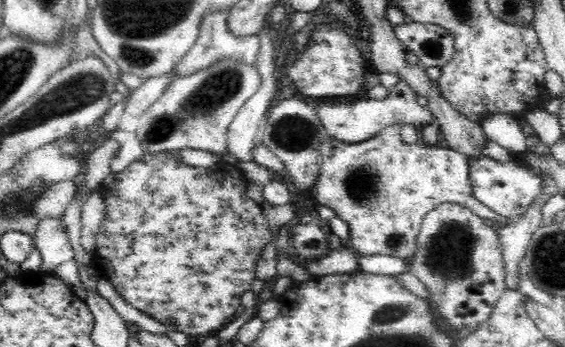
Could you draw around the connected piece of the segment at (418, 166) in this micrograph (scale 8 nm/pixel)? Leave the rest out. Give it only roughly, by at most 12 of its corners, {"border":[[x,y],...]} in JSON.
{"border":[[322,135],[316,202],[357,256],[409,259],[424,216],[474,198],[466,154]]}

